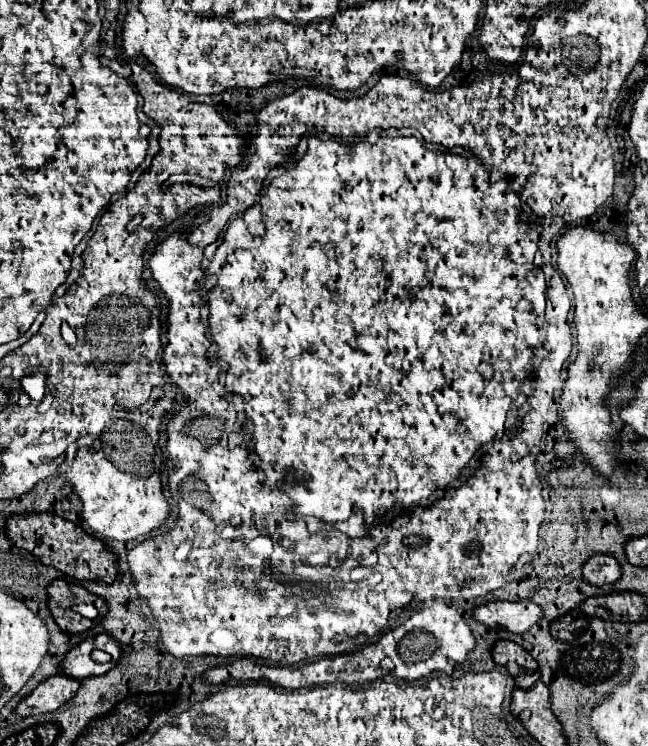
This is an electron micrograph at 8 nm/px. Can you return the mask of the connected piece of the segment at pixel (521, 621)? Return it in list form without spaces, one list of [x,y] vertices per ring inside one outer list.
[[[492,601],[476,607],[472,613],[478,623],[510,633],[524,633],[542,617],[542,609],[532,601]]]

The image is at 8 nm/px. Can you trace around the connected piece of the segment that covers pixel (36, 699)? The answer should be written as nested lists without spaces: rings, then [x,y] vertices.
[[[52,675],[38,683],[38,687],[16,705],[14,713],[28,717],[56,711],[62,703],[66,703],[66,699],[70,699],[70,695],[74,695],[74,691],[78,691],[76,679],[70,679],[68,675]]]

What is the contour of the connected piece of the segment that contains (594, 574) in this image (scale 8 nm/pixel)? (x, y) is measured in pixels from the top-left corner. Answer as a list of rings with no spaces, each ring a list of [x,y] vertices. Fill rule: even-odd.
[[[596,553],[582,565],[582,577],[592,585],[614,583],[620,577],[618,561],[612,555]]]

